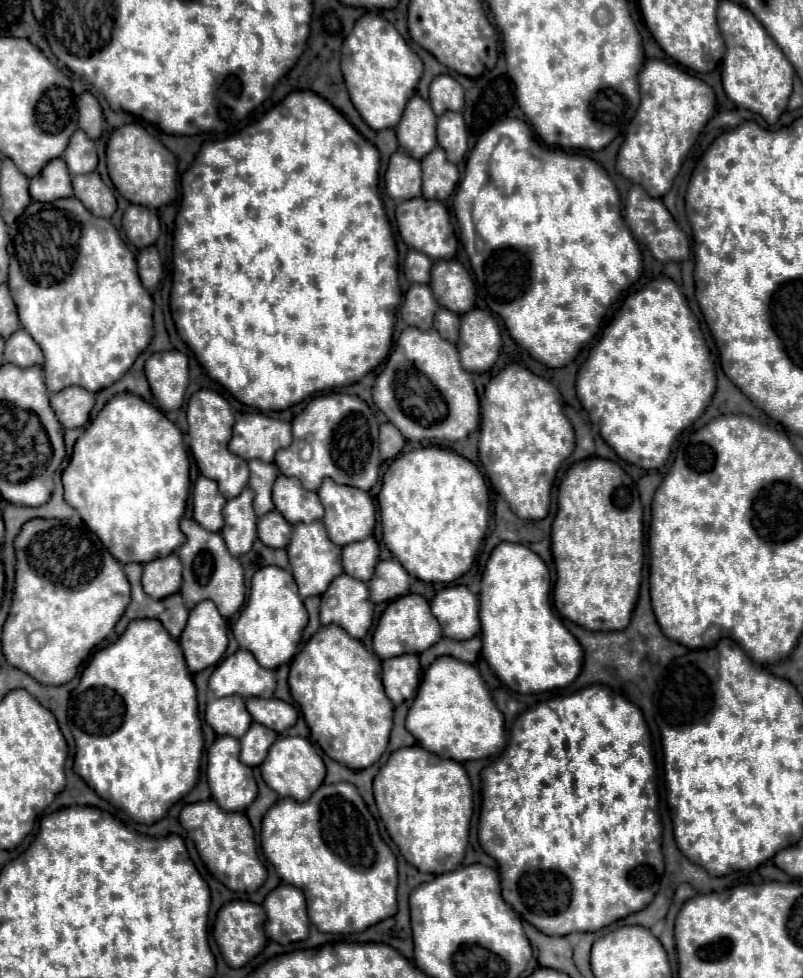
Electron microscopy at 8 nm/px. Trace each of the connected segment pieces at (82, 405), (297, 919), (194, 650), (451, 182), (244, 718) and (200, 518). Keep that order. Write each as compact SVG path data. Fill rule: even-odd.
M67 387L51 395L51 407L65 429L83 427L89 421L93 405L95 405L95 395L83 391L83 387Z
M281 883L273 891L269 891L263 901L263 909L267 913L265 933L271 941L289 945L307 939L309 919L303 891L293 885Z
M203 601L191 609L179 645L191 673L215 665L223 657L227 649L227 619L219 615L215 603Z
M435 147L429 155L421 159L421 169L423 169L423 197L445 201L459 181L457 167L453 163L447 163L441 147Z
M227 695L215 697L207 703L205 721L217 735L231 735L239 739L251 725L251 715L247 713L243 697Z
M201 475L193 487L193 519L209 531L221 531L225 501L217 483Z

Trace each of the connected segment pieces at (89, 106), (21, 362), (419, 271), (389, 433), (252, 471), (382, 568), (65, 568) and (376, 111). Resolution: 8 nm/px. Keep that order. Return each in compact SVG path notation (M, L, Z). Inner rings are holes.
M89 91L81 93L79 97L79 127L89 139L97 139L103 131L103 111Z
M25 329L15 331L15 335L11 335L5 341L3 359L17 367L33 367L33 365L41 367L43 365L43 353L39 345L31 339L31 335Z
M409 251L407 257L405 257L405 265L403 265L405 277L411 283L427 283L429 271L431 271L431 263L433 261L427 259L427 255L423 255L419 251Z
M383 423L379 429L379 453L383 459L395 459L405 445L403 435L393 423Z
M259 459L249 461L249 487L255 491L253 507L255 507L257 517L275 509L271 501L271 489L277 475L279 475L279 469L273 463L265 463Z
M395 559L379 561L373 579L367 583L373 603L387 603L409 591L409 573Z
M37 517L35 519L29 519L27 523L23 523L21 533L13 541L13 547L15 547L15 557L17 557L17 563L15 563L15 591L13 591L15 595L13 595L13 603L11 603L11 609L9 609L9 617L7 617L5 627L3 627L3 639L1 639L1 643L3 643L3 655L5 655L5 659L7 659L9 665L13 665L13 667L17 667L17 669L21 669L25 673L29 673L41 685L63 685L63 683L71 681L77 675L77 667L93 651L93 647L97 643L101 643L115 629L117 621L121 619L125 607L131 601L129 581L127 581L125 573L123 573L121 563L103 547L103 543L99 541L99 537L93 531L89 531L83 523L71 525L69 521L59 521L59 519L37 519ZM35 631L43 631L45 641L43 641L41 649L31 649L31 645L29 645L29 637Z
M363 15L355 21L353 31L343 41L341 73L349 99L363 121L371 129L393 129L403 115L407 99L415 93L423 73L423 63L387 19L379 15Z

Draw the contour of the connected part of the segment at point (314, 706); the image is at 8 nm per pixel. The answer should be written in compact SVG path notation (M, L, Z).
M335 625L321 627L291 661L289 689L309 725L311 739L315 739L331 759L347 765L349 769L367 769L381 759L393 725L393 703L383 691L379 657L367 651L359 639L351 639Z

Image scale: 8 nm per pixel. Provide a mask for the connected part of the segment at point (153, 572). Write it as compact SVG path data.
M173 553L163 559L155 559L143 565L143 589L153 599L163 599L179 591L181 563Z

